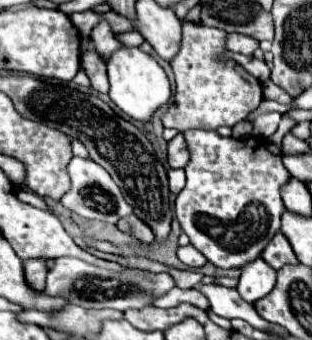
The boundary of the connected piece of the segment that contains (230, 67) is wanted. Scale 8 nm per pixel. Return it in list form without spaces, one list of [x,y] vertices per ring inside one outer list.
[[[184,22],[180,50],[174,56],[174,60],[170,60],[176,80],[176,94],[162,116],[164,128],[176,128],[178,132],[186,132],[190,128],[232,128],[234,124],[246,120],[246,116],[258,108],[258,104],[262,102],[260,82],[254,76],[250,76],[238,62],[218,60],[218,54],[226,52],[224,42],[226,32],[208,28],[204,24]]]

